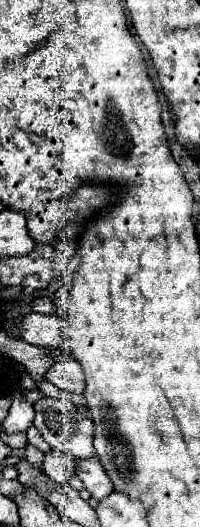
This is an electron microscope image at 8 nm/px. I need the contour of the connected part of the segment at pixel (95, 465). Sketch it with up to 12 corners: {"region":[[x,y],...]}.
{"region":[[98,458],[76,460],[76,476],[96,500],[114,492]]}

